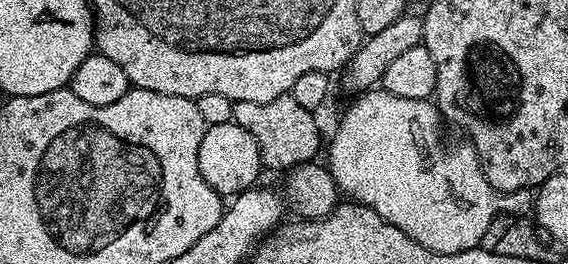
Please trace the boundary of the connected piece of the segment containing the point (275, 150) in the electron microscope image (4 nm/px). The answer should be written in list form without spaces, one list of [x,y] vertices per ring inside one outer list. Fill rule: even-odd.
[[[289,93],[270,102],[234,102],[233,121],[238,122],[259,144],[259,156],[266,171],[288,172],[304,162],[312,162],[318,157],[317,149],[322,149],[321,130],[317,127],[314,111],[301,107]]]

